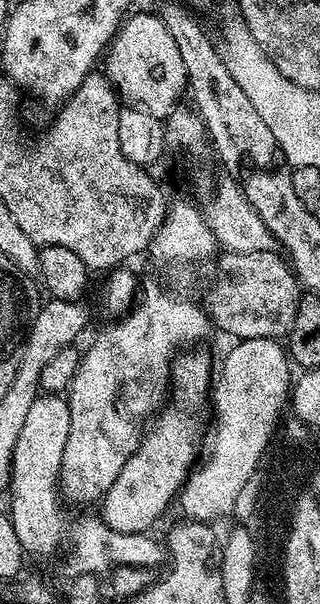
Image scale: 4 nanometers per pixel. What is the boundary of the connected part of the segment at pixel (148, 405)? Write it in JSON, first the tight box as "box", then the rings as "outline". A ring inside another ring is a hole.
{"box":[59,280,209,504],"outline":[[[147,280],[144,284],[142,281],[141,291],[130,311],[96,334],[87,353],[86,350],[82,353],[79,369],[71,380],[69,395],[66,397],[69,406],[69,438],[65,441],[65,454],[61,454],[59,471],[59,491],[64,501],[72,500],[75,504],[102,501],[109,486],[113,486],[121,470],[125,470],[131,455],[139,449],[139,419],[146,412],[154,413],[168,399],[172,360],[180,350],[198,345],[195,344],[198,340],[206,338],[207,324],[209,328],[206,311],[200,305],[198,308],[185,293],[159,280]],[[123,380],[135,380],[135,384],[129,385],[123,392]]]}

